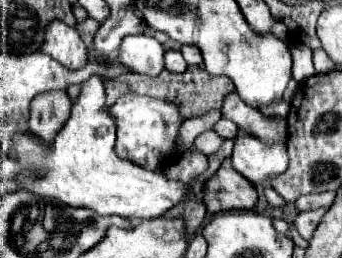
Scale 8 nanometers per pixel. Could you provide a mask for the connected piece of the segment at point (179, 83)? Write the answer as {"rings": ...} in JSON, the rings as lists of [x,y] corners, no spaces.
{"rings":[[[189,65],[183,73],[171,73],[167,69],[163,69],[161,75],[151,77],[151,75],[135,75],[131,73],[131,85],[127,85],[127,91],[135,91],[135,93],[145,93],[151,97],[165,97],[173,103],[179,105],[181,113],[185,113],[185,119],[195,117],[195,115],[203,115],[209,109],[221,109],[223,99],[233,93],[233,81],[229,81],[229,77],[223,75],[209,75],[203,67],[199,65]]]}

